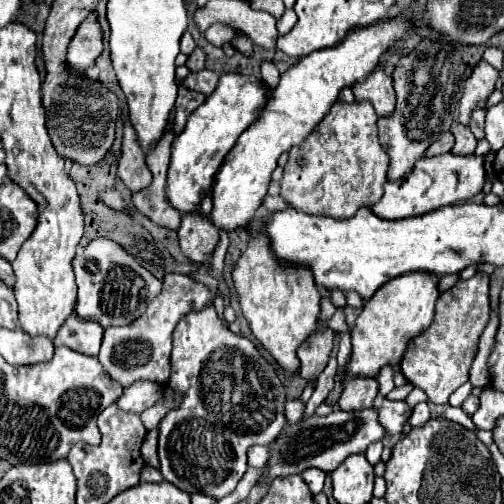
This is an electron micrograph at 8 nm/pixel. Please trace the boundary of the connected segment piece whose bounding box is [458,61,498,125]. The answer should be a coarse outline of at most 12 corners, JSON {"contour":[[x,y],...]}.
{"contour":[[480,61],[466,79],[460,99],[460,123],[484,107],[498,71]]}

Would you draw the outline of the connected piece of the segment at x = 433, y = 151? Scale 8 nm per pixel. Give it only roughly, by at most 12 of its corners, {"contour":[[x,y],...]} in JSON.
{"contour":[[450,131],[442,133],[430,147],[428,157],[448,153],[454,145]]}

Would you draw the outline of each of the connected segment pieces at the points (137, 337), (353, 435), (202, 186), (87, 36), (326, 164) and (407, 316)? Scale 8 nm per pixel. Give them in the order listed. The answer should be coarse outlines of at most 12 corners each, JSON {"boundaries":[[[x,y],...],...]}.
{"boundaries":[[[164,277],[146,313],[104,331],[98,361],[122,387],[170,379],[172,331],[212,293]],[[378,409],[288,425],[270,445],[268,475],[334,471],[386,433]],[[226,73],[172,143],[166,195],[200,207],[262,113],[262,77]],[[86,19],[68,45],[68,67],[86,71],[102,53],[102,31]],[[336,101],[290,149],[280,197],[348,219],[380,201],[388,155],[368,101]],[[440,277],[388,281],[350,331],[346,375],[376,377],[434,321]]]}

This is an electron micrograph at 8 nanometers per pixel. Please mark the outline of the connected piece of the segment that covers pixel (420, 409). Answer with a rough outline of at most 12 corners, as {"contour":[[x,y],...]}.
{"contour":[[418,403],[410,427],[420,427],[430,419],[428,403]]}

